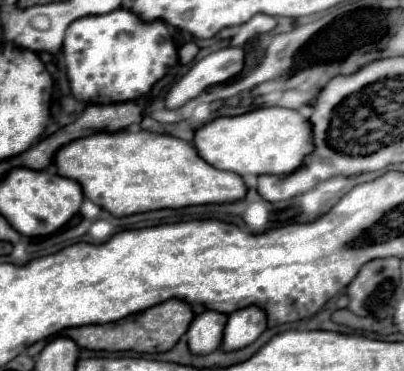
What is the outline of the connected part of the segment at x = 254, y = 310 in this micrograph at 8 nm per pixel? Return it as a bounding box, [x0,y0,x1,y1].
[223,306,267,350]

